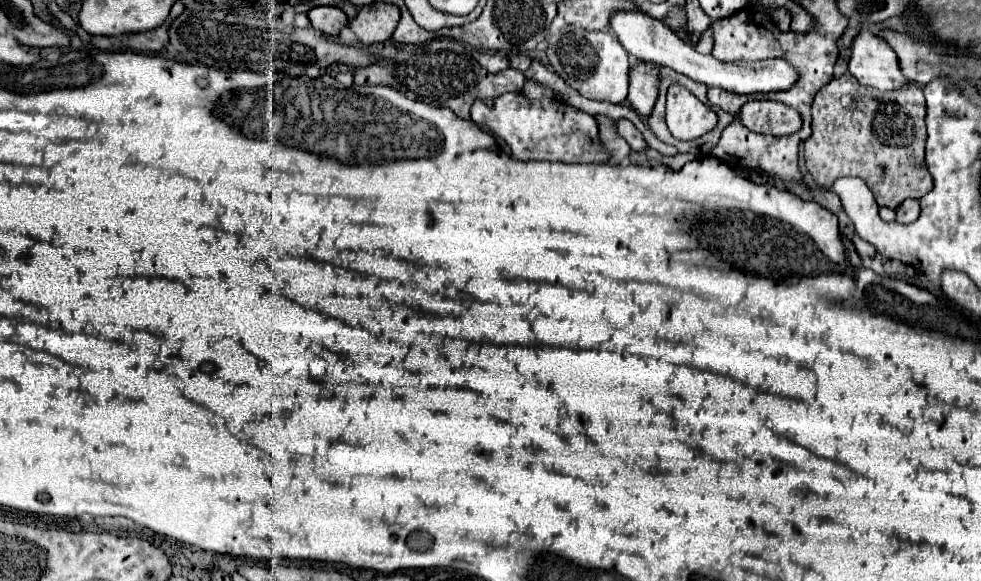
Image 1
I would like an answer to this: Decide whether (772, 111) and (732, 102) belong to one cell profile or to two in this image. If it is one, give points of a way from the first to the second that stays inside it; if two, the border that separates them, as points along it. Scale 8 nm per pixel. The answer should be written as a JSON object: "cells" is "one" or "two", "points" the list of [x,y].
{"cells":"two","points":[[736,116],[738,115],[738,112],[740,112],[743,103],[756,101],[760,98]]}

